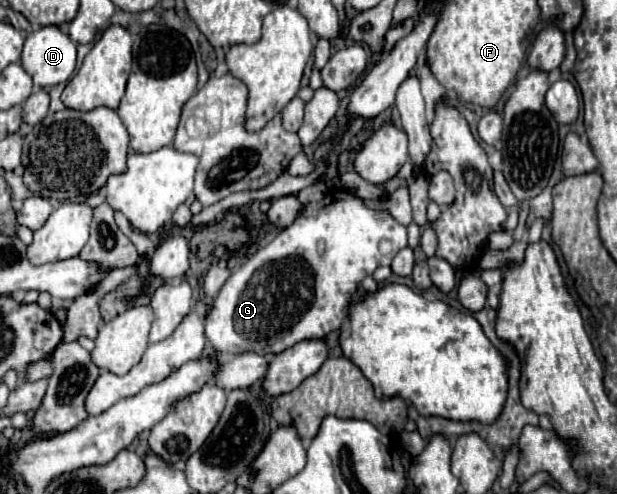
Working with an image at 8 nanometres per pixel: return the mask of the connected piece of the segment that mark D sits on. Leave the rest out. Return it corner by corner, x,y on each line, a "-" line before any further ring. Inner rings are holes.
55,25
41,27
41,29
33,31
31,35
27,35
25,47
23,47
23,53
21,53
21,65
31,75
35,87
59,85
59,83
65,83
75,71
77,47
69,39
69,35
63,33
59,27
55,27

